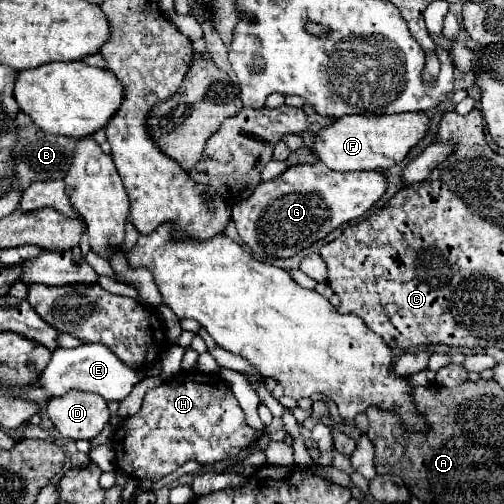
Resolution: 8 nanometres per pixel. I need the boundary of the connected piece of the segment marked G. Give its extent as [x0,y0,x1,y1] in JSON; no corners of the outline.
[231,161,385,259]

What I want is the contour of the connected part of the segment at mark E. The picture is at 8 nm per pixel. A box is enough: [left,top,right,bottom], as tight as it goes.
[33,343,145,401]

